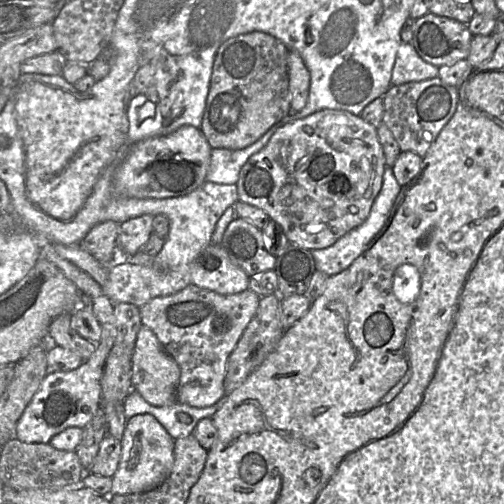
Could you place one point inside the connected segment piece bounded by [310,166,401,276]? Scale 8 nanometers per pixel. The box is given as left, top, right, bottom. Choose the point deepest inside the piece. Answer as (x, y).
(332, 260)

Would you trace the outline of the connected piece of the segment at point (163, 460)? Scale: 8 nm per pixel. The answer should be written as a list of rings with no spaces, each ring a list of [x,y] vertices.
[[[138,414],[126,421],[121,440],[121,457],[112,477],[111,494],[142,493],[161,485],[174,464],[175,439],[151,414]]]

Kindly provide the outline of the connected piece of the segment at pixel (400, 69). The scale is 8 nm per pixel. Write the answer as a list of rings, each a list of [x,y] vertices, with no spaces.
[[[401,42],[391,75],[391,85],[419,82],[438,76],[439,68],[420,58],[411,43]]]

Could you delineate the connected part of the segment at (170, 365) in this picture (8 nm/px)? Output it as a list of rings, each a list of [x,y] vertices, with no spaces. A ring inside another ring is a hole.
[[[142,325],[138,331],[132,354],[132,386],[153,406],[168,406],[176,402],[180,367],[164,350],[155,333]]]

